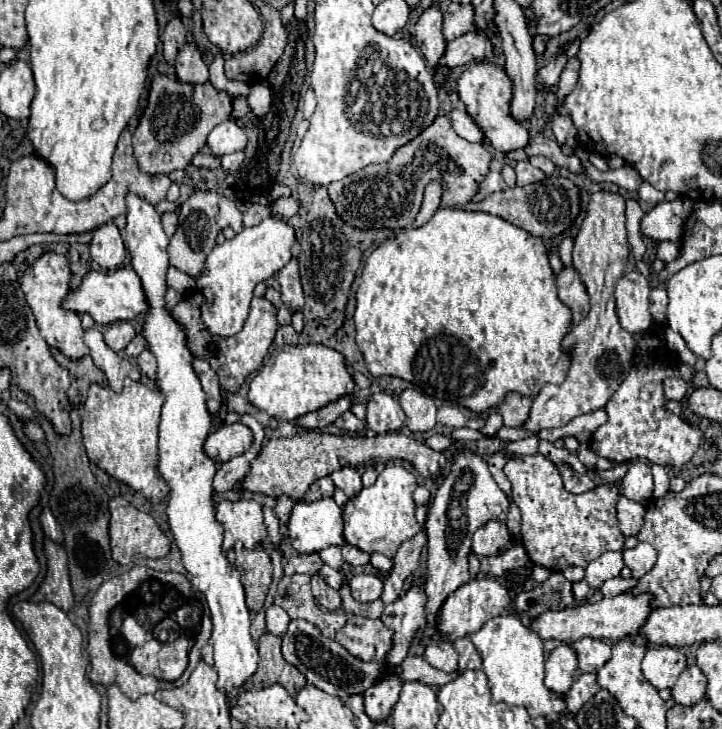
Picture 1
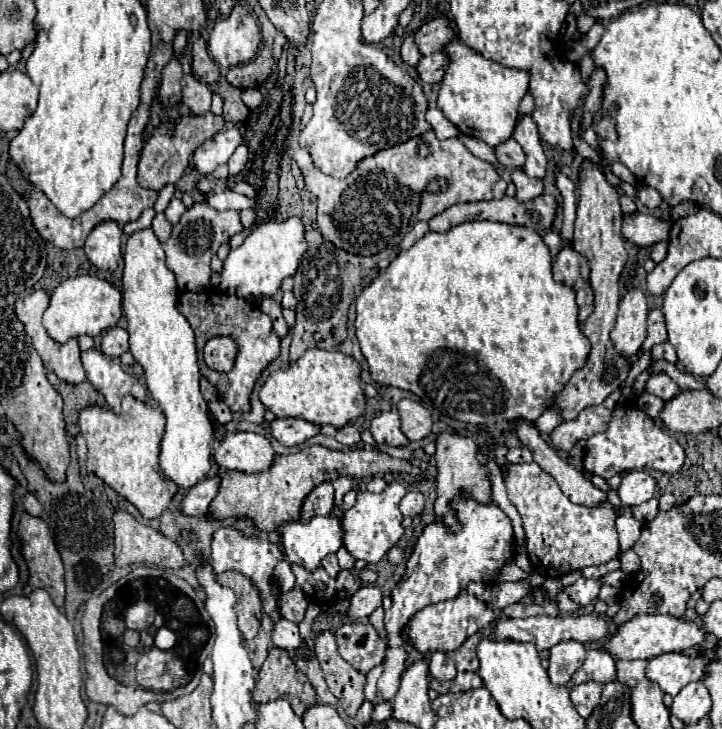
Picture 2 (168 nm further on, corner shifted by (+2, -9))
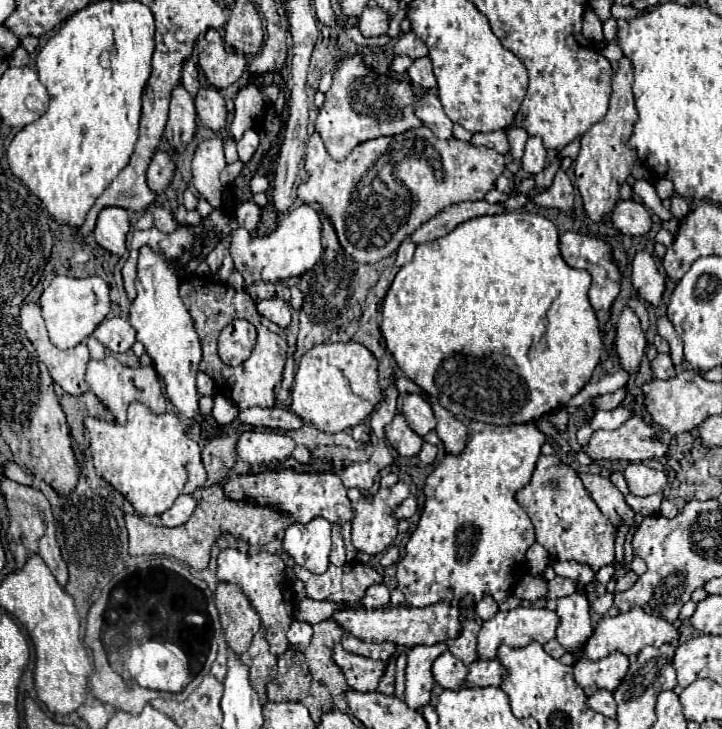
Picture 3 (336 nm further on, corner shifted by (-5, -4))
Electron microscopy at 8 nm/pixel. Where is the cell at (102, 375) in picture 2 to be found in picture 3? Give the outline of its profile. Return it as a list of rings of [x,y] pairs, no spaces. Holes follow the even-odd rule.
[[[107,355],[101,361],[89,359],[85,379],[87,379],[91,391],[101,399],[101,403],[105,403],[111,409],[111,413],[115,415],[117,423],[125,423],[127,407],[129,407],[131,401],[141,401],[143,405],[147,405],[151,411],[155,411],[159,415],[167,411],[167,399],[163,395],[163,387],[161,387],[159,375],[157,375],[157,371],[153,367],[129,369],[129,367],[121,365],[113,355]]]

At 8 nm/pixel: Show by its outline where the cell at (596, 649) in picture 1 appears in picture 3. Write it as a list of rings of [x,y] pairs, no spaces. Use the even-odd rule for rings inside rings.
[[[615,651],[599,661],[591,661],[585,657],[577,659],[573,671],[579,687],[585,691],[585,695],[591,695],[591,691],[597,691],[599,687],[607,691],[615,691],[619,679],[623,679],[623,675],[627,673],[627,667],[629,667],[627,657]]]

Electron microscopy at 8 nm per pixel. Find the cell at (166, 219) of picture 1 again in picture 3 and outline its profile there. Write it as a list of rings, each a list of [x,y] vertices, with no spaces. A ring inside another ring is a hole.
[[[155,207],[153,209],[153,219],[155,219],[155,227],[161,233],[173,233],[177,229],[173,213],[169,209],[165,209],[165,207]]]

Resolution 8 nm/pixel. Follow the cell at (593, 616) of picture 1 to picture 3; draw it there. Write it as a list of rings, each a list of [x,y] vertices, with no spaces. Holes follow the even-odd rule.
[[[517,607],[513,611],[499,611],[493,619],[485,621],[479,631],[479,657],[481,659],[495,659],[495,651],[499,645],[507,643],[509,647],[525,647],[531,641],[545,645],[547,641],[555,639],[555,631],[559,625],[559,617],[551,609],[541,607]]]

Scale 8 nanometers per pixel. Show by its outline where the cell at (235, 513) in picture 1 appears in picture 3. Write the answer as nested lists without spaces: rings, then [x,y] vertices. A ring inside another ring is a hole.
[[[227,547],[225,551],[219,553],[217,557],[217,579],[219,581],[233,581],[237,583],[243,593],[251,599],[255,611],[261,617],[261,623],[267,631],[267,641],[271,645],[271,653],[273,655],[281,655],[287,647],[289,641],[285,637],[289,623],[293,621],[293,613],[291,613],[291,601],[285,601],[285,563],[281,559],[281,555],[275,553],[257,553],[257,555],[245,555],[235,547]]]

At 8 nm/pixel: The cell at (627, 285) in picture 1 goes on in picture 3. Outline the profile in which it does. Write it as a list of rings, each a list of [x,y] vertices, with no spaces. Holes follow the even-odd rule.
[[[625,307],[619,321],[617,321],[617,335],[615,335],[615,349],[621,359],[621,367],[629,373],[635,373],[639,367],[641,357],[645,355],[645,333],[641,329],[641,321],[633,309]]]

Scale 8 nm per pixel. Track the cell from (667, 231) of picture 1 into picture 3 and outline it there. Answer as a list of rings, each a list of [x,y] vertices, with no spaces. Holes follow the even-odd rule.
[[[619,201],[611,221],[623,235],[645,235],[651,229],[651,215],[637,201]]]

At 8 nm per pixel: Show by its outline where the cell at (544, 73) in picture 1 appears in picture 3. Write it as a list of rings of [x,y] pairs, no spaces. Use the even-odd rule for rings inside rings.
[[[513,125],[507,129],[507,137],[509,137],[509,143],[511,143],[511,157],[513,159],[521,159],[523,157],[523,149],[525,149],[525,141],[527,141],[527,131],[519,125]]]

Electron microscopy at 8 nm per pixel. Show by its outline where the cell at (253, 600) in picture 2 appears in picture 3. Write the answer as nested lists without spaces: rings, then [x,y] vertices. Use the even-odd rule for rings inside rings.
[[[221,581],[215,589],[215,605],[221,615],[227,645],[235,653],[245,653],[253,641],[253,635],[261,629],[261,619],[251,601],[235,583]]]

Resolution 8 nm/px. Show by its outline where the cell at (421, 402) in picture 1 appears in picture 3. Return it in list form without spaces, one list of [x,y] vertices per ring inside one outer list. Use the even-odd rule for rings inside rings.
[[[407,395],[403,399],[401,413],[405,415],[407,425],[421,437],[427,435],[431,429],[435,429],[435,425],[437,425],[431,405],[421,395]]]

